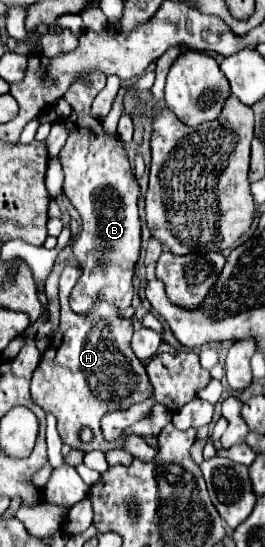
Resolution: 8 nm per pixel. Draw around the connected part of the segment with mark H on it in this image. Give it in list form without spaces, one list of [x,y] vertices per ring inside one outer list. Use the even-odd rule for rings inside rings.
[[[65,267],[61,273],[61,327],[59,333],[49,341],[49,349],[33,373],[31,397],[37,405],[57,417],[59,435],[73,449],[99,449],[107,453],[111,449],[123,449],[123,441],[105,441],[101,433],[101,419],[111,411],[127,409],[139,401],[149,399],[151,383],[147,379],[145,365],[135,357],[131,349],[131,321],[119,319],[119,311],[103,301],[83,315],[71,311],[69,295],[79,275],[79,267]],[[81,427],[91,427],[95,433],[95,439],[89,445],[79,441]]]

